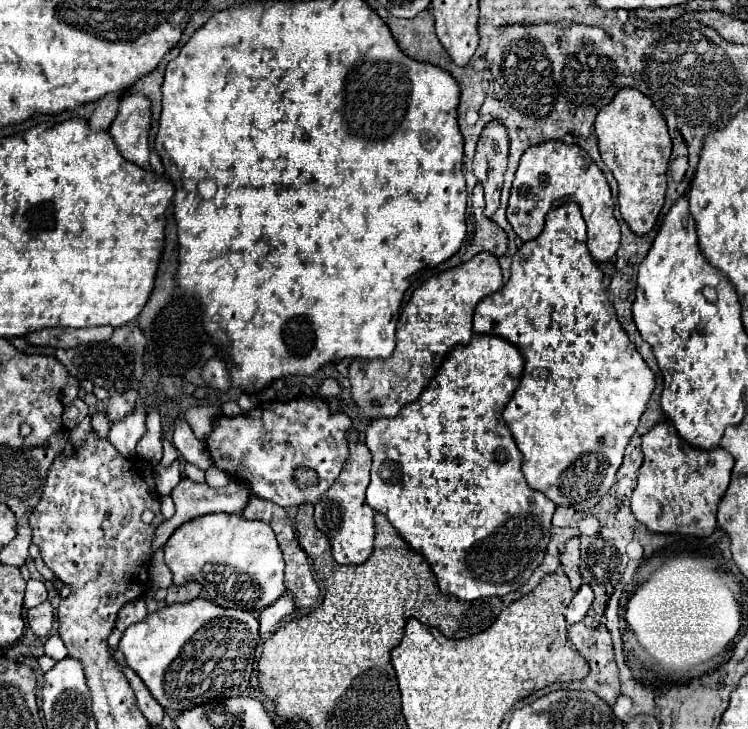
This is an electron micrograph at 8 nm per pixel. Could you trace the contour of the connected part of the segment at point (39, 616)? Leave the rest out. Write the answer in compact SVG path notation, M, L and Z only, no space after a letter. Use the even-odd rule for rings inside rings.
M44 601L42 605L28 609L28 625L36 635L40 637L48 635L52 629L52 623L54 623L54 607L50 605L50 601Z

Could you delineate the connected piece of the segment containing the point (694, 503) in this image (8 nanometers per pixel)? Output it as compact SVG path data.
M658 423L648 433L642 435L642 453L644 463L640 467L638 485L632 493L632 513L638 523L642 523L652 533L680 533L680 535L694 535L694 537L710 537L716 529L716 511L718 503L728 491L732 479L732 457L724 449L702 451L694 449L686 443L686 451L680 445L680 437L672 423Z

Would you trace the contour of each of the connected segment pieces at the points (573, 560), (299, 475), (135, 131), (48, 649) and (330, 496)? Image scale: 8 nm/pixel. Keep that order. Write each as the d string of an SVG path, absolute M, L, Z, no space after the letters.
M572 537L564 551L562 551L562 567L570 579L570 585L574 591L578 591L580 583L582 583L582 577L580 577L580 539L578 537Z
M298 467L298 469L294 471L294 479L296 479L296 483L298 483L300 487L310 487L310 485L316 485L318 475L316 475L316 471L312 471L312 469Z
M142 93L124 95L118 105L118 115L112 121L108 133L114 139L116 149L126 161L150 171L148 163L148 133L150 133L150 101Z
M52 635L52 637L44 643L44 653L46 653L48 657L52 657L54 661L60 661L60 659L66 657L66 647L64 647L64 643L62 643L62 639L60 639L58 635Z
M352 443L350 445L350 457L340 473L340 477L334 481L334 485L328 489L328 493L316 503L314 519L316 527L328 537L332 555L336 563L340 565L360 565L364 563L374 547L374 511L368 507L364 499L364 491L370 481L370 451L364 443Z

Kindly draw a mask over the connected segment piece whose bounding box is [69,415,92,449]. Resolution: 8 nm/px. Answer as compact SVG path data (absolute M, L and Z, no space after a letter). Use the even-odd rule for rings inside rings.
M88 415L82 422L76 427L70 430L69 439L73 444L73 448L76 449L84 443L85 436L92 430L91 416Z

